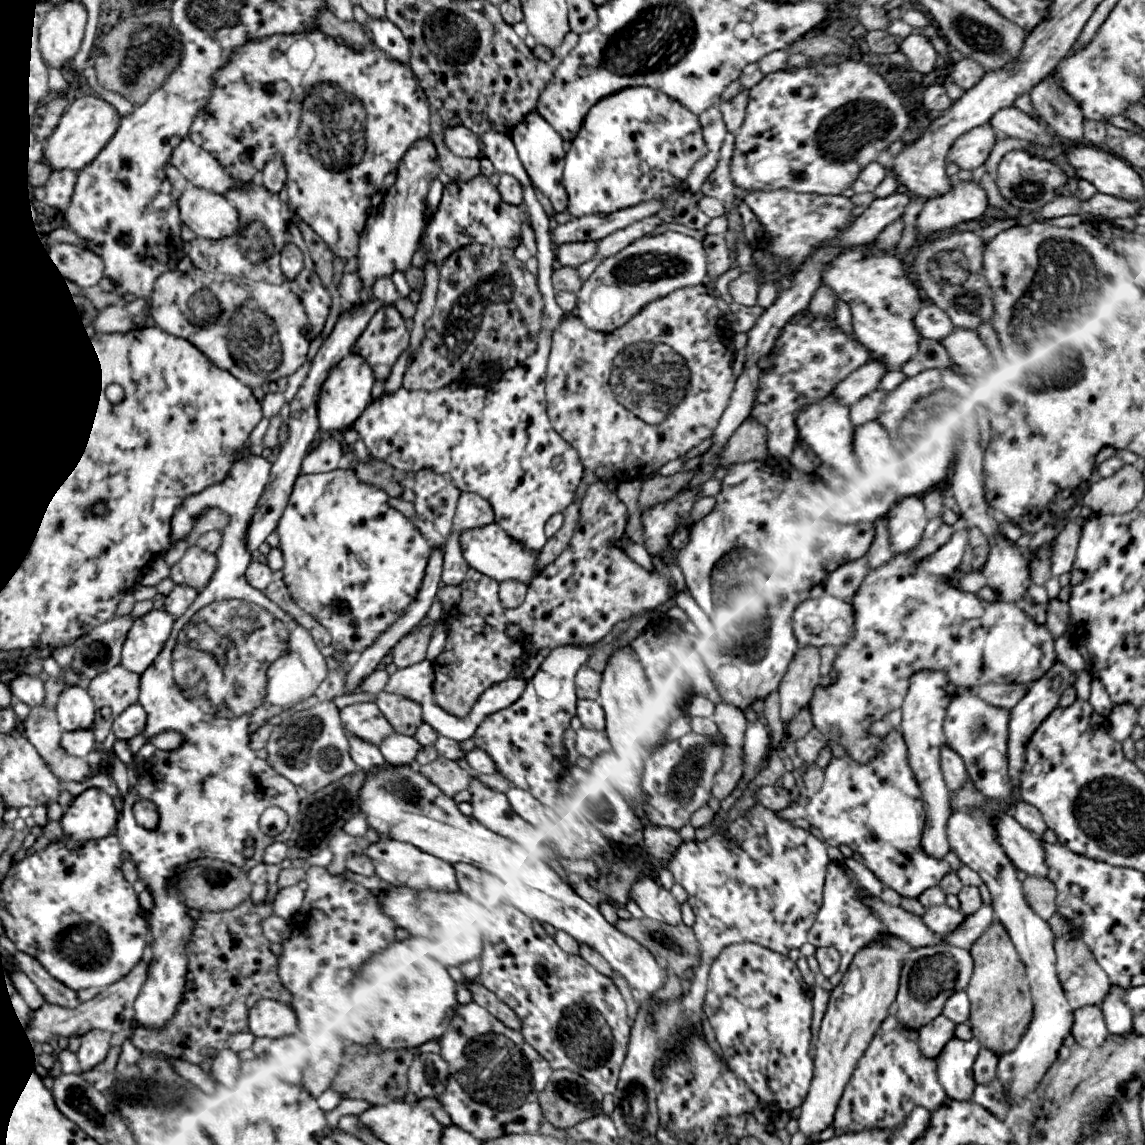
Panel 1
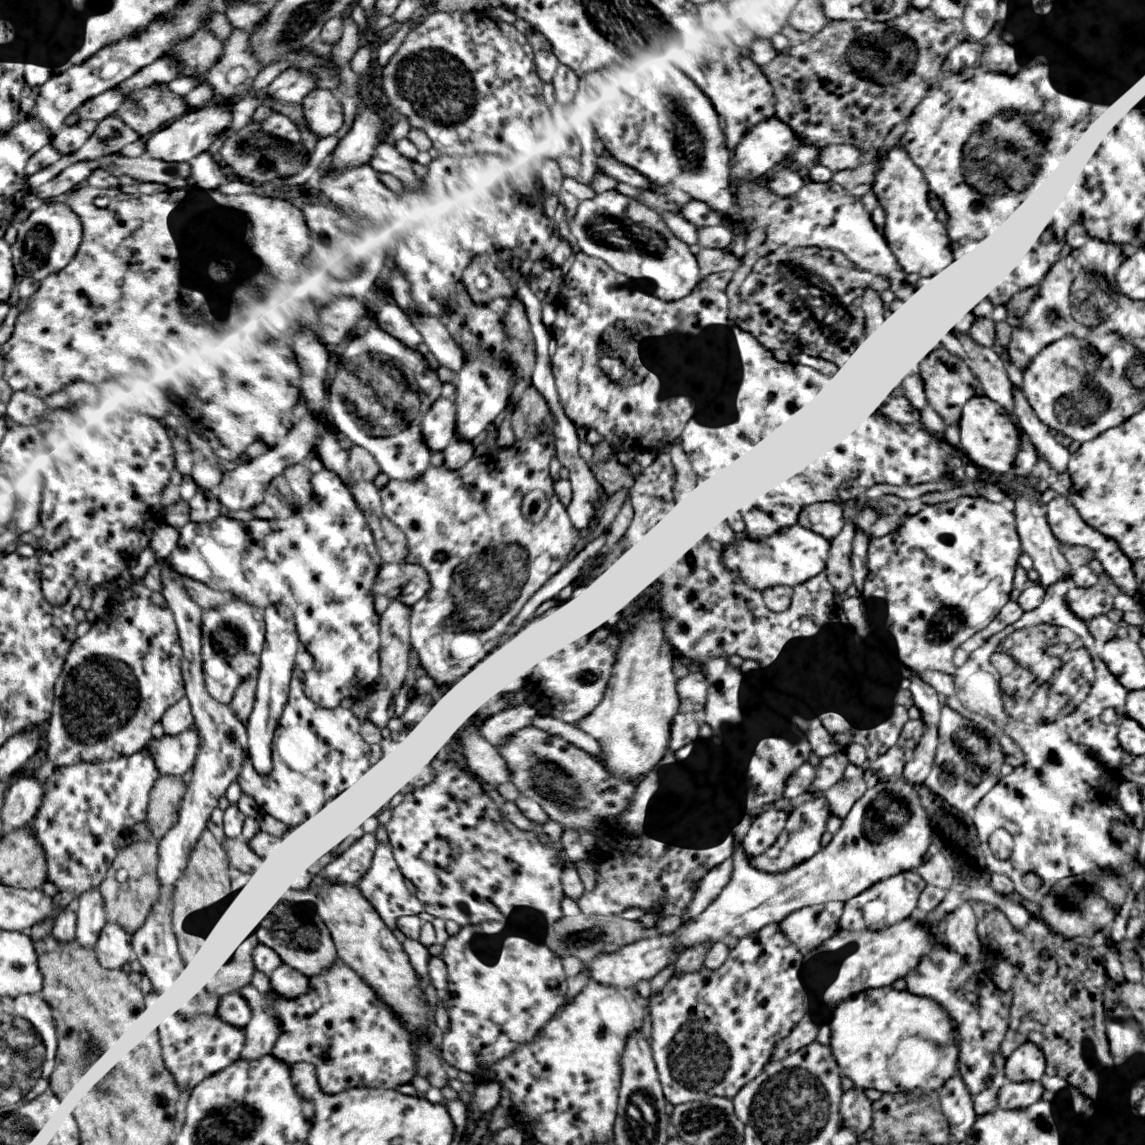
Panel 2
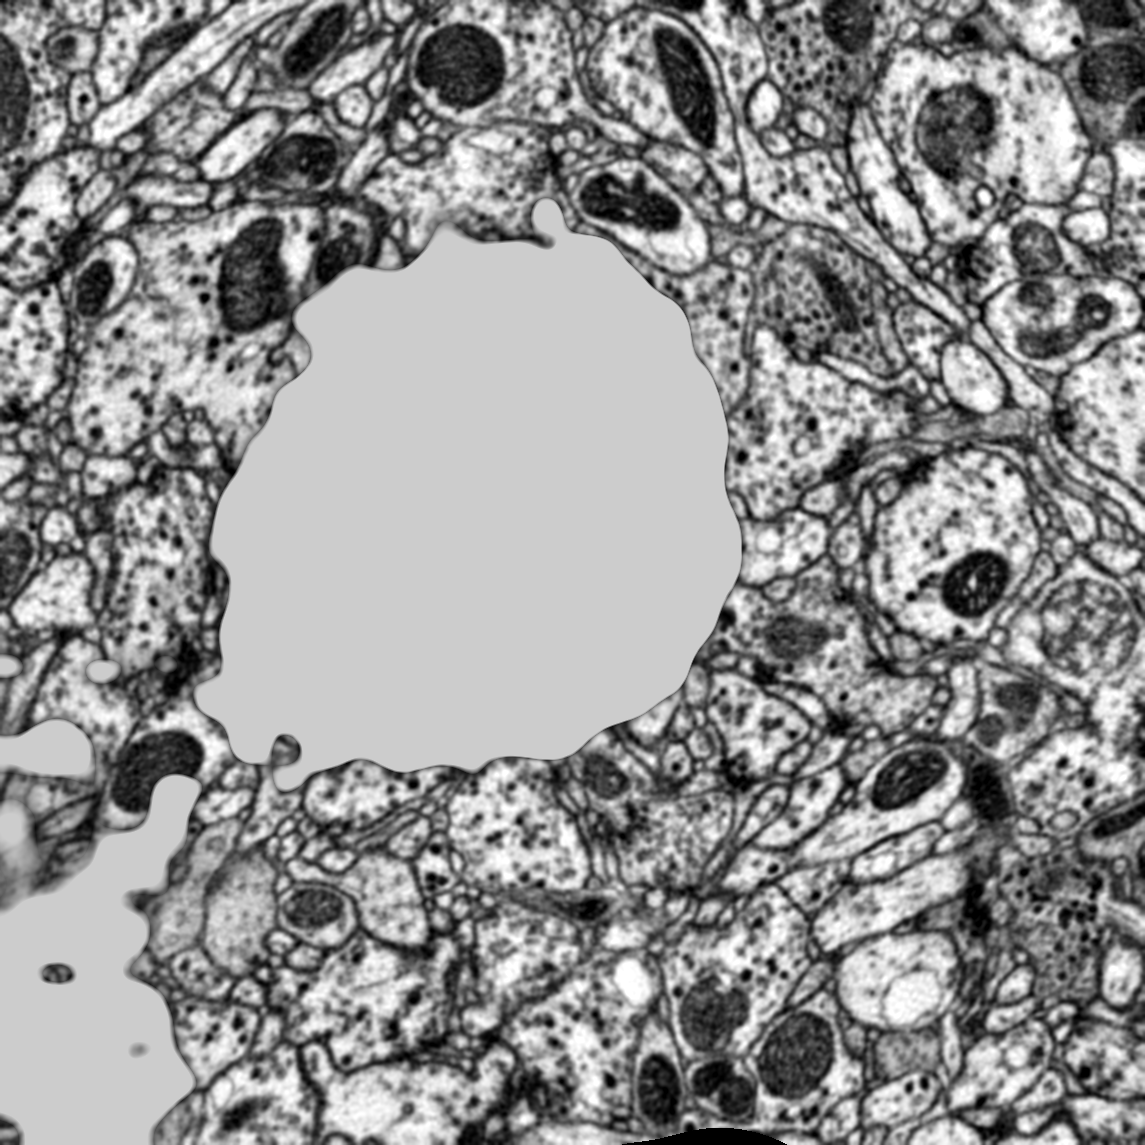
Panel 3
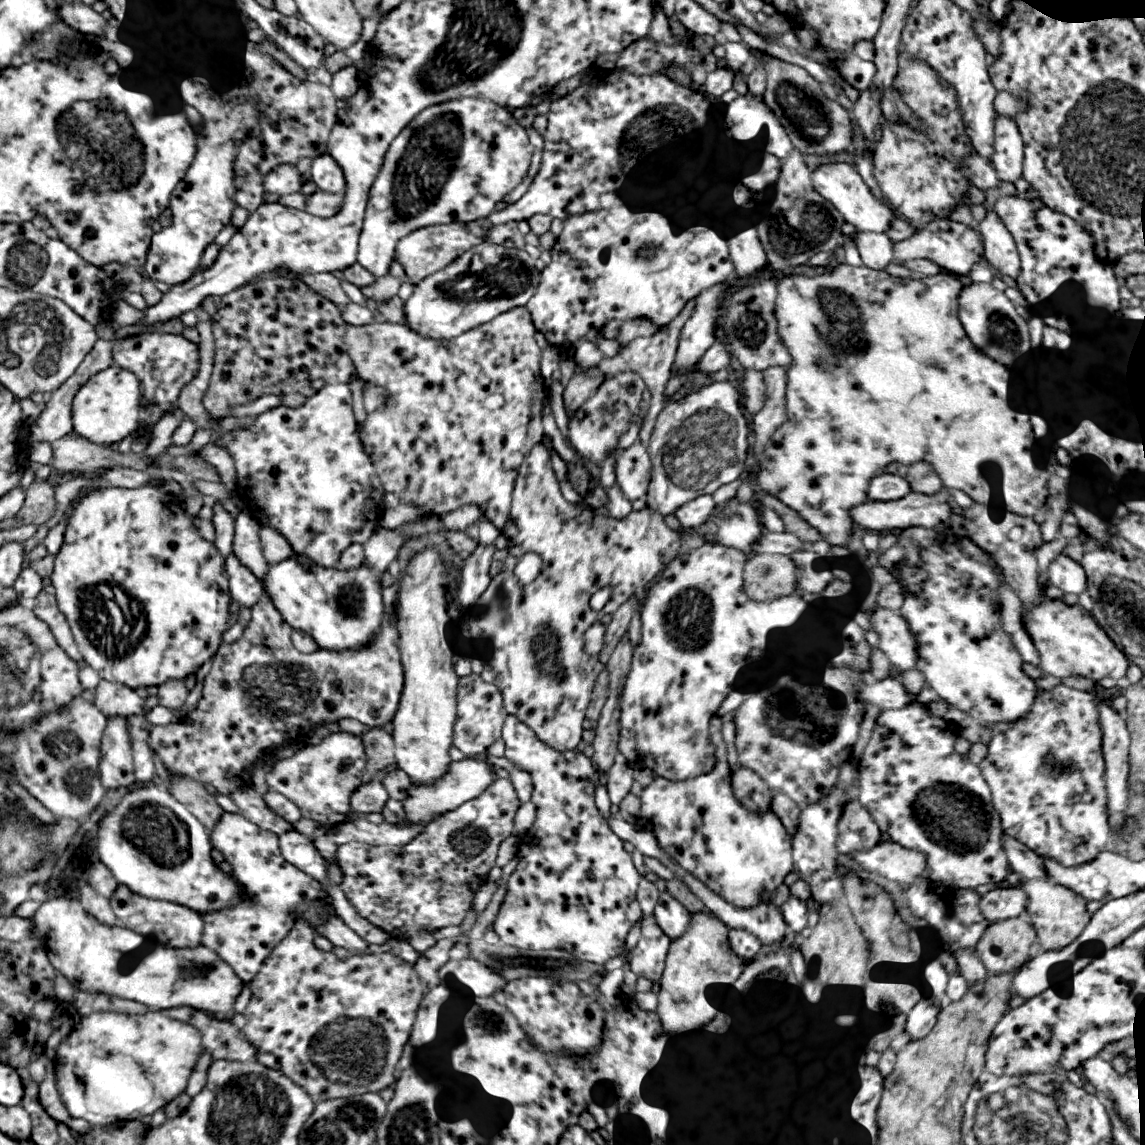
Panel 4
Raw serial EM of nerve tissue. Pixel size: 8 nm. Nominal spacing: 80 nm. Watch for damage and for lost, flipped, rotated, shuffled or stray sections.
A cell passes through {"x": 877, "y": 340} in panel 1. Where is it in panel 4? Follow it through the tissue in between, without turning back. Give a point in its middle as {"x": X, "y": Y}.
{"x": 620, "y": 263}

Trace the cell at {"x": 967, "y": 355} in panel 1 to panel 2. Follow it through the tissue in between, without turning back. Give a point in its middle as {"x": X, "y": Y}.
{"x": 335, "y": 320}

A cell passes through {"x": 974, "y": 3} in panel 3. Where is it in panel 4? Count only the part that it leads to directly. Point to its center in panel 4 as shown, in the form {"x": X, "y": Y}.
{"x": 82, "y": 17}

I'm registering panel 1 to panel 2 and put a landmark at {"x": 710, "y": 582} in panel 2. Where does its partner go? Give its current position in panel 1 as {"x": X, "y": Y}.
{"x": 573, "y": 583}

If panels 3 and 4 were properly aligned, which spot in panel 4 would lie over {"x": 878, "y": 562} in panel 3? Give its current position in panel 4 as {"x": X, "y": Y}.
{"x": 208, "y": 601}

